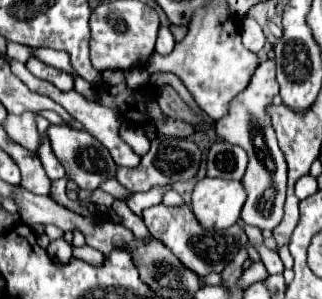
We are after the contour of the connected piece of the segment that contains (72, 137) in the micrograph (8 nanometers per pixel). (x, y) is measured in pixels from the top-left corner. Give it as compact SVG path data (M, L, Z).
M63 124L63 126L49 126L47 136L51 140L51 146L53 146L57 160L61 162L61 166L67 172L67 178L73 180L79 188L97 190L101 182L115 178L117 164L113 162L109 150L101 142L97 142L97 138L93 138L89 132L79 132L79 130L69 128L67 124Z

